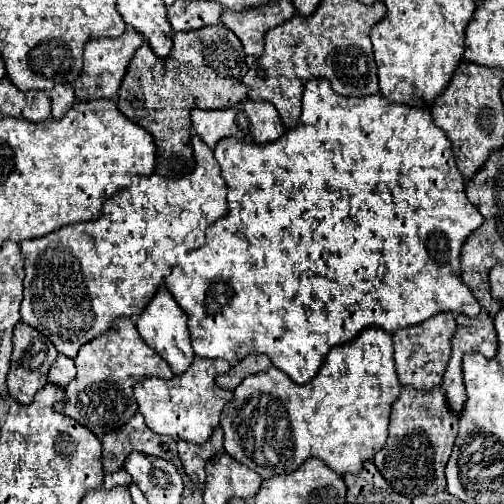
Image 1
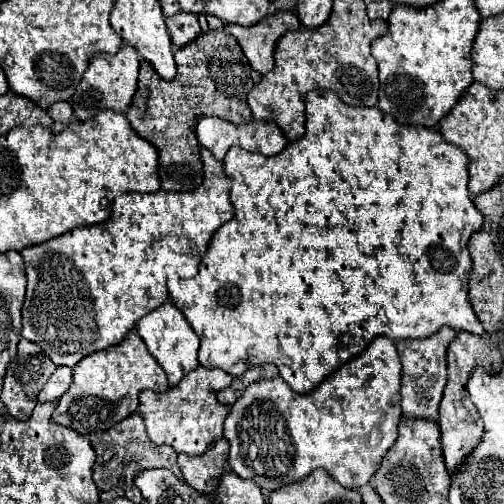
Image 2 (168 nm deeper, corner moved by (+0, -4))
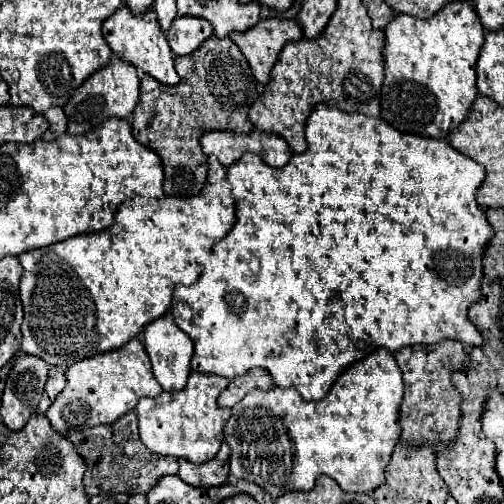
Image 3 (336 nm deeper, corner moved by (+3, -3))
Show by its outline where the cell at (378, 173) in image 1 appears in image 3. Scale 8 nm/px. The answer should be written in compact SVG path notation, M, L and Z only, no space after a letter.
M331 101L319 103L313 109L311 117L307 119L305 135L309 145L307 151L301 155L293 155L291 161L281 169L269 167L259 155L253 153L245 153L237 163L227 169L227 179L231 183L237 207L237 223L227 233L227 237L213 247L209 261L205 261L203 265L203 275L199 277L199 281L191 287L177 285L173 293L171 315L177 327L191 337L195 347L195 353L191 357L191 369L199 373L213 373L219 377L235 379L245 375L253 367L261 367L273 377L275 387L293 387L301 393L305 401L319 401L323 399L323 395L327 395L327 391L345 367L381 347L395 353L401 347L417 343L433 345L443 339L455 339L467 347L481 345L483 337L477 327L467 319L467 309L481 299L483 251L493 237L493 229L487 223L483 209L475 201L477 187L481 187L485 179L483 165L455 151L445 139L407 135L393 129L379 117L343 113Z

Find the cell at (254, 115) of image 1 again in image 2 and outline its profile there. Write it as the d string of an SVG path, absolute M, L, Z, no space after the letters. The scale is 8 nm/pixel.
M202 118L196 126L196 138L198 138L200 146L208 148L218 160L222 160L226 156L228 148L232 148L232 146L240 146L248 152L260 152L264 156L274 156L288 142L286 136L282 134L282 130L278 128L278 124L274 124L272 120L268 120L268 122L266 120L250 120L244 124L232 124L222 118Z

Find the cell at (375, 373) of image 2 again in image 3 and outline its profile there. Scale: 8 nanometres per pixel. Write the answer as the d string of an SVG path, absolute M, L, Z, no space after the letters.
M377 349L365 359L349 365L335 381L329 395L321 401L303 401L295 389L251 391L239 405L231 409L231 419L225 425L225 441L231 447L231 473L237 479L251 481L263 487L271 497L281 497L289 491L309 491L319 475L327 475L351 493L371 493L383 483L385 467L393 447L399 441L399 405L403 399L403 379L397 361L389 351Z

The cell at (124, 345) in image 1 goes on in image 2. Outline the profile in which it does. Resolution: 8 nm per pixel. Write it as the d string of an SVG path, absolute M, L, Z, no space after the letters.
M128 332L122 344L106 348L106 352L94 352L74 366L74 382L58 402L52 420L88 436L90 432L108 430L134 414L140 390L166 392L168 388L166 374L144 346L144 340L136 332Z

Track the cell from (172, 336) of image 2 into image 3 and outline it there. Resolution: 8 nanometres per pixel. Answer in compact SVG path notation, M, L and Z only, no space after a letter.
M167 313L163 315L163 319L159 317L159 321L153 321L147 325L147 329L143 329L143 345L151 359L153 375L161 383L163 391L181 391L187 385L187 377L191 373L189 361L193 355L193 343L187 337L187 333L179 331L173 317Z

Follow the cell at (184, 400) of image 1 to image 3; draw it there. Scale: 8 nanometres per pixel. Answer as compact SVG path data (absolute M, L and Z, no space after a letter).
M193 371L183 391L161 393L153 399L141 399L135 407L139 417L139 437L157 455L173 455L191 463L213 459L223 443L223 427L229 419L229 409L219 409L217 397L227 387L229 379Z

